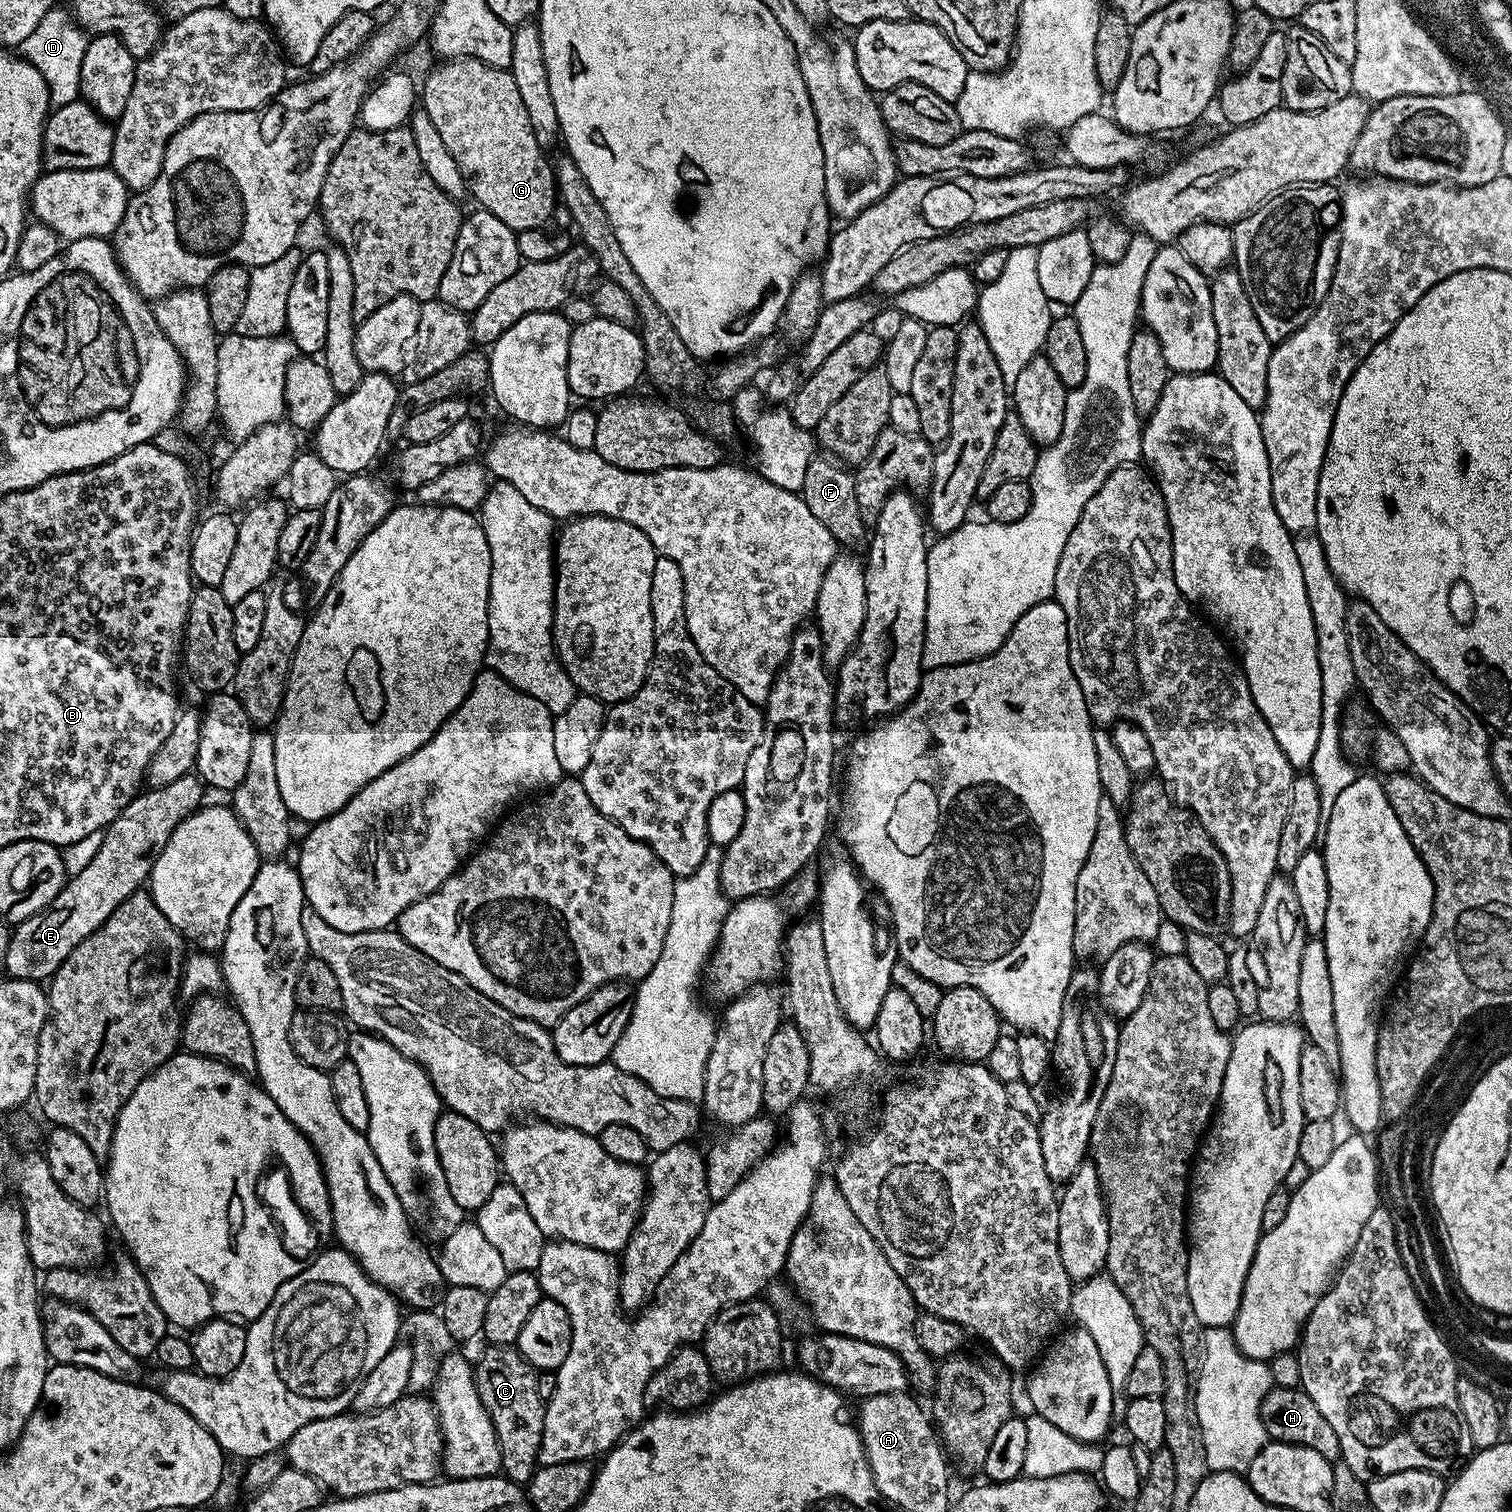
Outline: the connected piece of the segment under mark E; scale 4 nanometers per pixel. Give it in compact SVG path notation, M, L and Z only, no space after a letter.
M192 772L182 775L177 781L170 782L167 786L148 788L138 792L137 796L119 812L118 818L108 824L103 831L102 844L99 846L98 852L94 854L94 858L82 870L73 873L65 881L65 886L59 892L58 897L54 898L54 901L38 914L15 925L9 935L6 958L2 962L3 968L5 967L7 970L5 973L11 979L16 980L44 982L51 979L53 973L60 968L69 954L90 934L96 932L104 924L106 918L117 909L117 906L145 885L152 872L157 854L165 848L170 835L181 821L191 816L203 805L204 792L206 793L204 782Z

